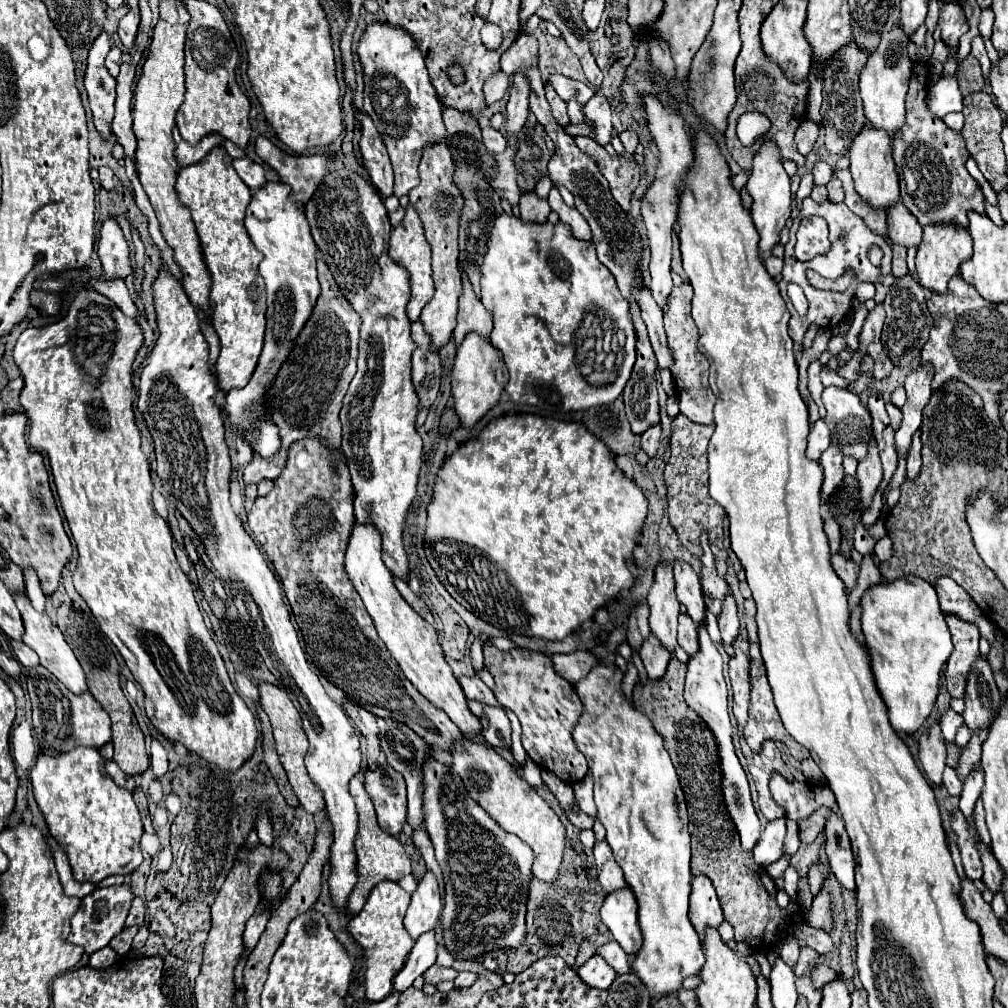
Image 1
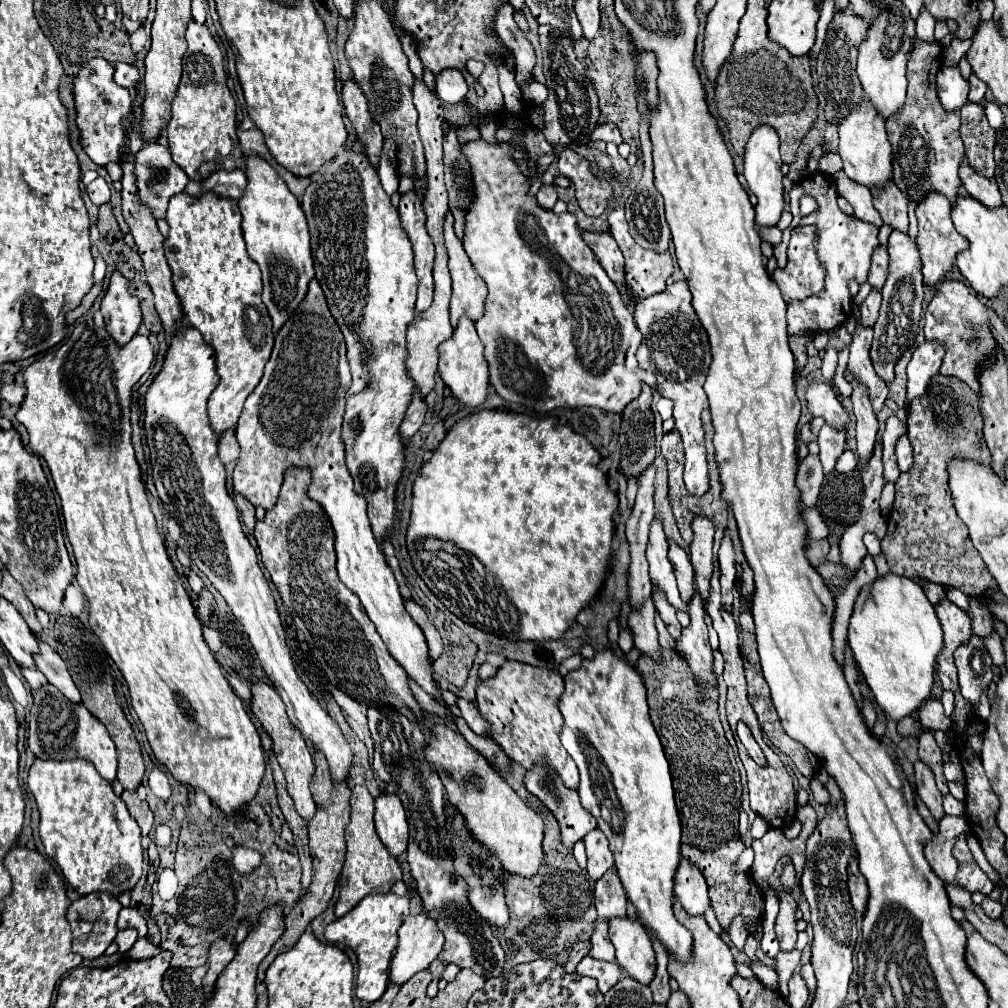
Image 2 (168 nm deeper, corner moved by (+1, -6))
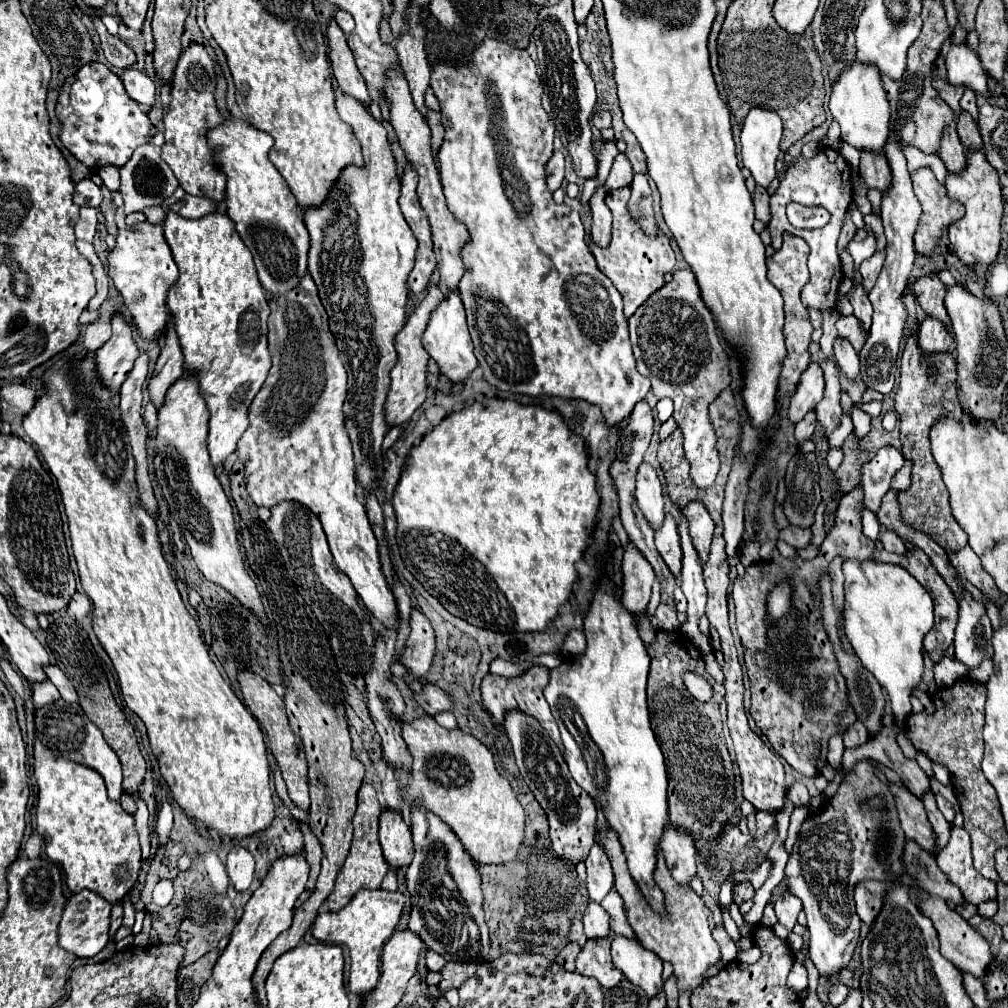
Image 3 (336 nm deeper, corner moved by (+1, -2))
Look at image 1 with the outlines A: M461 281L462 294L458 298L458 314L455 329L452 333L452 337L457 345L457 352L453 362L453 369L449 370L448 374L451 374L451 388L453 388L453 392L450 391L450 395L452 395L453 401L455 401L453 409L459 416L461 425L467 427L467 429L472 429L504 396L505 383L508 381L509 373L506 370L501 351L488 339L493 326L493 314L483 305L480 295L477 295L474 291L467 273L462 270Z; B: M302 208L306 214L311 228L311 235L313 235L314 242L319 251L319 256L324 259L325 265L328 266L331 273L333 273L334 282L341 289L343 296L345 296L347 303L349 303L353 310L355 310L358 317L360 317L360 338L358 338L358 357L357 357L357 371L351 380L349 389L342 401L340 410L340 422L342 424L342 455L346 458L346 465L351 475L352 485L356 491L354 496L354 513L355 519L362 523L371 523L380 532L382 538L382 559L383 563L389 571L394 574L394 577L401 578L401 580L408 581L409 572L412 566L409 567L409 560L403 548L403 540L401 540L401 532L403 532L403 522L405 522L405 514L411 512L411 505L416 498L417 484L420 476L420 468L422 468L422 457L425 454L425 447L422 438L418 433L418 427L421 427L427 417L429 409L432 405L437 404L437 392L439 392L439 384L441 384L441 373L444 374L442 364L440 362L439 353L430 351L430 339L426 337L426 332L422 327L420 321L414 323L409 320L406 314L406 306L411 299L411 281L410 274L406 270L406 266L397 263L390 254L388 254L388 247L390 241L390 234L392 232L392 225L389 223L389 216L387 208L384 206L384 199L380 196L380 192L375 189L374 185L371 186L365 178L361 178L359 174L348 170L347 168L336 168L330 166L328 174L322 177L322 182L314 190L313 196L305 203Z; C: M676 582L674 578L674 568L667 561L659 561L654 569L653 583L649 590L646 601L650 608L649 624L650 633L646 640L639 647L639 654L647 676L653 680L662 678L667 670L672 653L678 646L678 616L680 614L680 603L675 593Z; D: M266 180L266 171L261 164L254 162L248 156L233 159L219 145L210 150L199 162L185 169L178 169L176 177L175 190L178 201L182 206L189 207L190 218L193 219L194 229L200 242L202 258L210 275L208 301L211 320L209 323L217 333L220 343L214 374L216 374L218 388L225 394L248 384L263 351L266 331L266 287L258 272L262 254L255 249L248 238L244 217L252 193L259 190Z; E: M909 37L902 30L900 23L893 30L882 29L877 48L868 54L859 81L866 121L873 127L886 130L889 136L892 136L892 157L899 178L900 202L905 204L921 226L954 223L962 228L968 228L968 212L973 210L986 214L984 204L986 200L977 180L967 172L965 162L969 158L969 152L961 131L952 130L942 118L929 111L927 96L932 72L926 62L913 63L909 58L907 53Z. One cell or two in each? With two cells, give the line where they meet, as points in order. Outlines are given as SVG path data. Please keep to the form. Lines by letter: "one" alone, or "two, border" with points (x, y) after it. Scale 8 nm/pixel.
A: two, border (487, 338), (477, 331), (470, 330), (458, 345)
B: two, border (412, 323), (410, 331), (416, 346), (411, 354), (411, 382), (417, 397), (417, 427)
C: two, border (650, 633), (661, 642), (672, 652)
D: two, border (233, 159), (231, 163), (232, 168), (251, 193)
E: two, border (914, 63), (905, 94), (905, 119), (902, 125), (891, 135)

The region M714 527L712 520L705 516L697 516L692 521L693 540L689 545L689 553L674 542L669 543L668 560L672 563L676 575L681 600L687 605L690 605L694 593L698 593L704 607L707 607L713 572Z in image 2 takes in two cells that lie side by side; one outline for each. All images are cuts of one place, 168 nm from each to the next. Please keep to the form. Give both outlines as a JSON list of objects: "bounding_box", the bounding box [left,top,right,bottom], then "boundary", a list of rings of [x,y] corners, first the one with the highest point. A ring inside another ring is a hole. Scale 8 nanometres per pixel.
[{"bounding_box":[689,516,715,607],"boundary":[[[697,516],[692,521],[693,540],[689,545],[689,557],[694,567],[695,593],[702,598],[707,607],[710,595],[710,578],[712,578],[712,549],[715,525],[705,516]]]},{"bounding_box":[668,542,695,605],"boundary":[[[674,542],[669,543],[668,560],[672,563],[673,572],[676,575],[677,588],[681,600],[690,605],[695,593],[694,567],[692,566],[689,553]]]}]

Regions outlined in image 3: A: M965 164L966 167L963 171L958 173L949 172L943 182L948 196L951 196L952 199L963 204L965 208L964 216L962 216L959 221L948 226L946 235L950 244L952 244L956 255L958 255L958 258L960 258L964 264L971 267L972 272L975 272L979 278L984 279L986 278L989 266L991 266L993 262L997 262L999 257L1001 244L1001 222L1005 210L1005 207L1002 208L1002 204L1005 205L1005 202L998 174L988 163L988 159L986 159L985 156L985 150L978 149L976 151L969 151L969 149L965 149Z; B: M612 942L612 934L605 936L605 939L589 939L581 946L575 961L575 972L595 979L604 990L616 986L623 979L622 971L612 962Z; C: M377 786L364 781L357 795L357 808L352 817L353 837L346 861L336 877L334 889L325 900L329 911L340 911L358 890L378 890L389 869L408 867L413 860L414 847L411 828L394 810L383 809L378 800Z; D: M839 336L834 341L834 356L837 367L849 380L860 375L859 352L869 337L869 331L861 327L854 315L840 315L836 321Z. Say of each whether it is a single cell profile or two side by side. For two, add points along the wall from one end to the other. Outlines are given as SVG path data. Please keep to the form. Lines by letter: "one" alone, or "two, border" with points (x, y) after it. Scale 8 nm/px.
A: one
B: one
C: two, border (383, 809), (378, 818), (378, 840), (383, 859), (390, 867)
D: two, border (839, 335), (845, 337), (858, 353)

